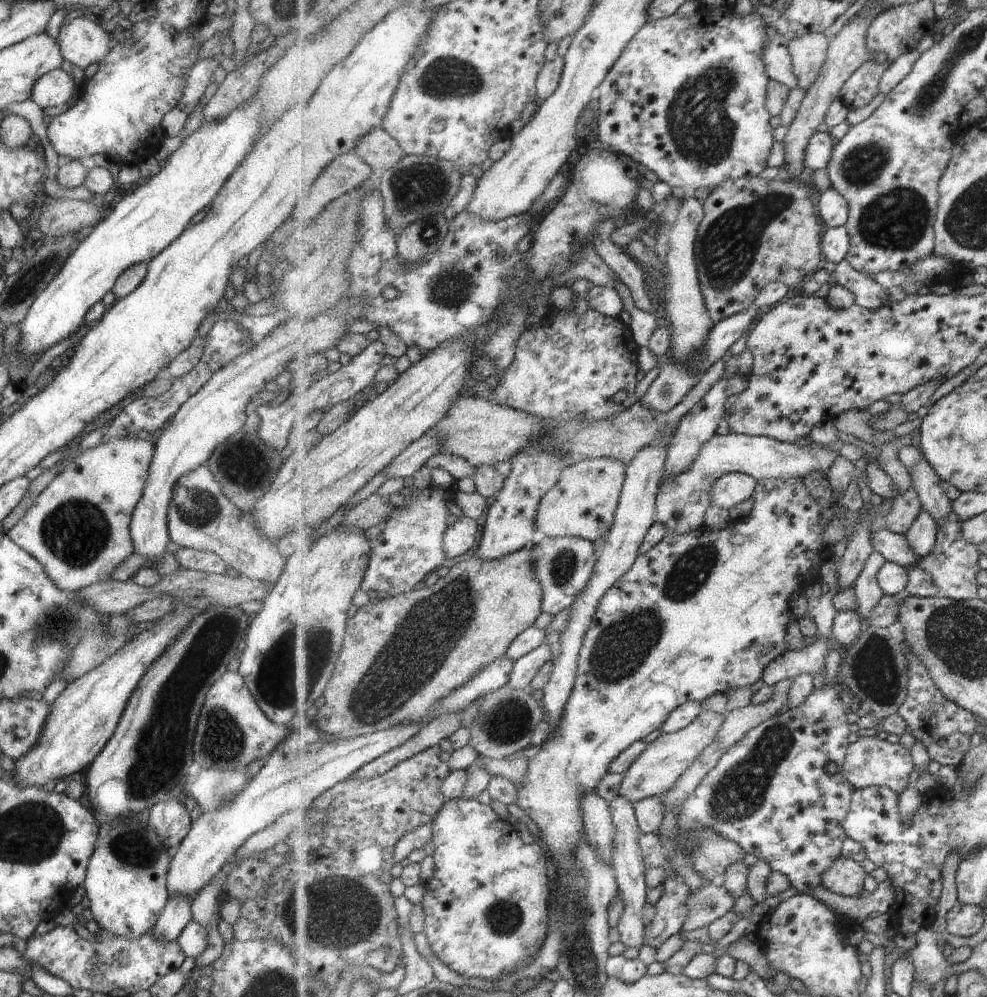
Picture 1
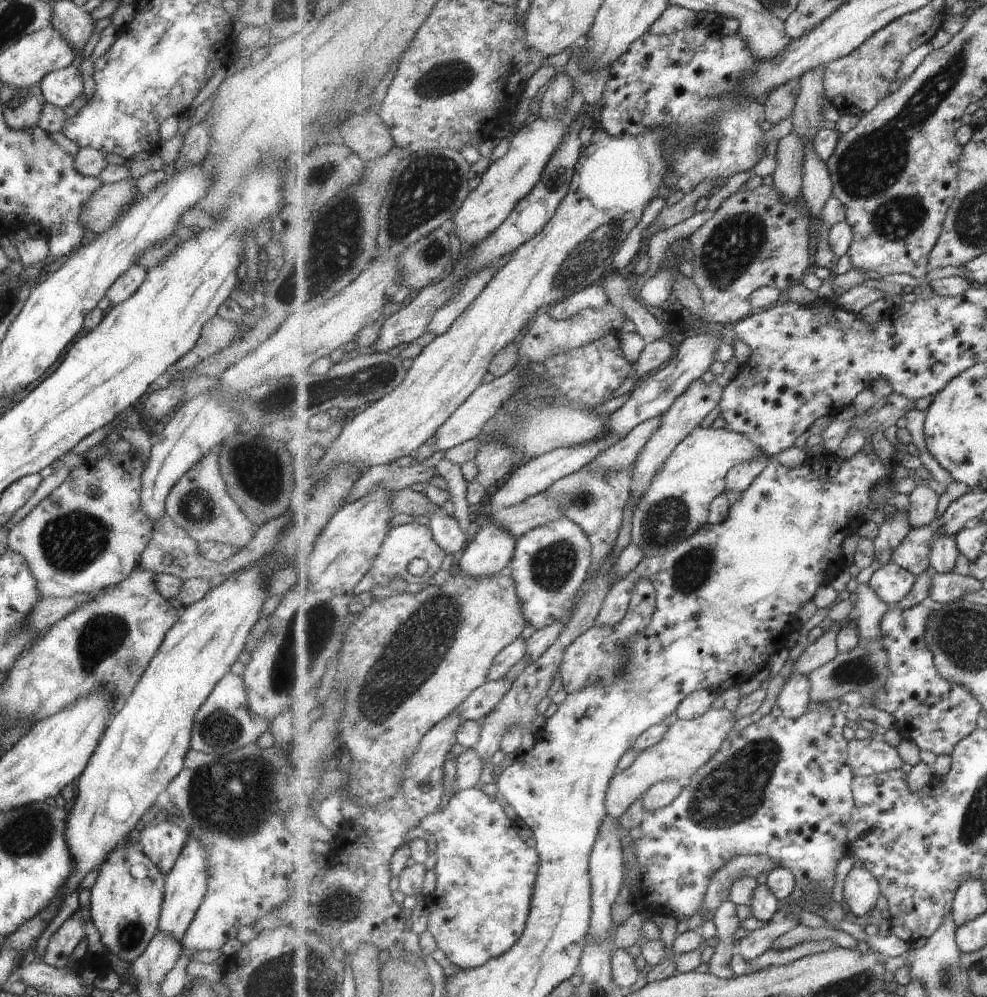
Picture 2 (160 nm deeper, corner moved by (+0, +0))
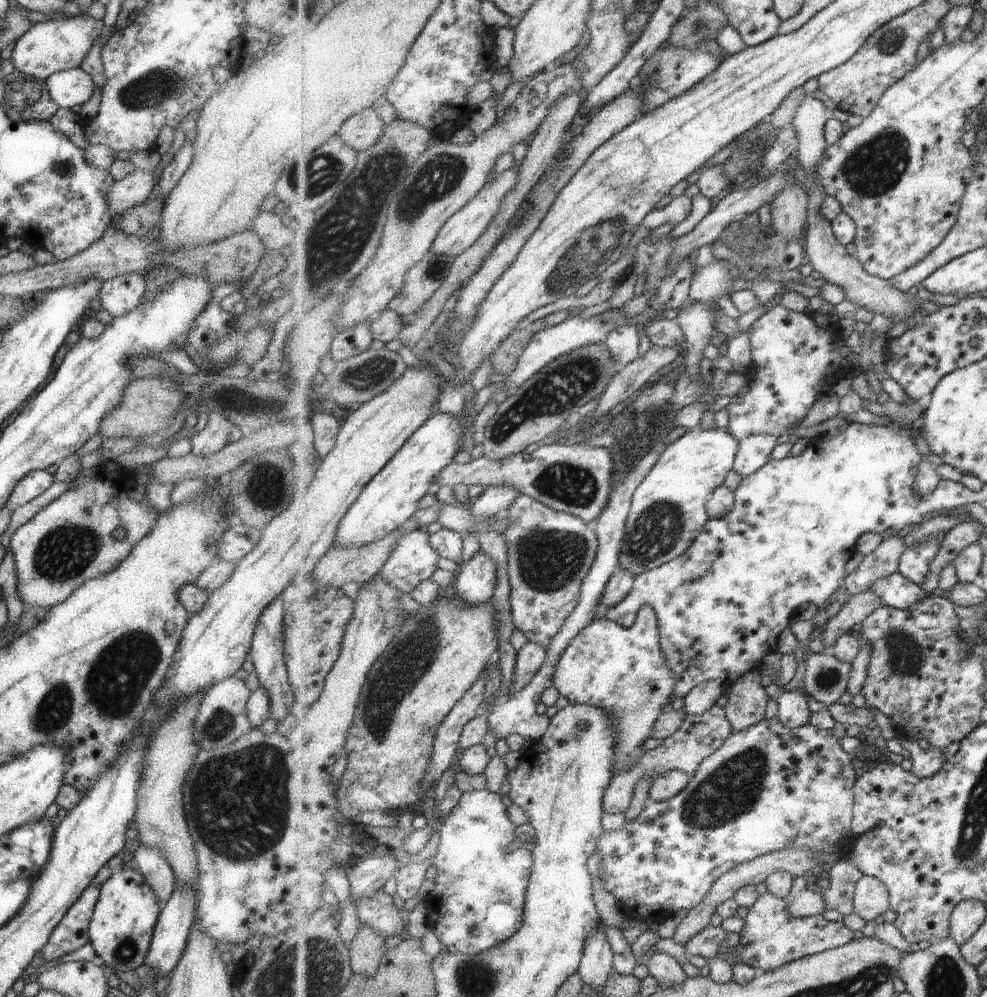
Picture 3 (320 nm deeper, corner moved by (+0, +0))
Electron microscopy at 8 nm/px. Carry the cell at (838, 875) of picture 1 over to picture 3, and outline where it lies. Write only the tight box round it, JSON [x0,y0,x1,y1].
[853,875,890,921]

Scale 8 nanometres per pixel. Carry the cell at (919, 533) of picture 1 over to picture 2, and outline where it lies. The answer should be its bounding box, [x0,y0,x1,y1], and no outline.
[908,486,939,529]

